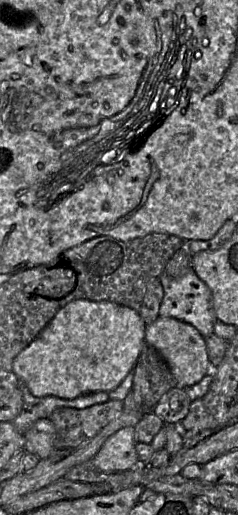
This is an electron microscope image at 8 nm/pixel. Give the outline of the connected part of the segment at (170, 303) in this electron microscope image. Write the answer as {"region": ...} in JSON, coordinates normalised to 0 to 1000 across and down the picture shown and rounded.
{"region":[[[811,518],[761,538],[727,540],[685,530],[664,538],[689,561],[689,577],[668,602],[668,616],[739,617],[811,631],[853,654],[899,647],[912,623],[895,600],[895,575],[882,559],[832,538]]]}

